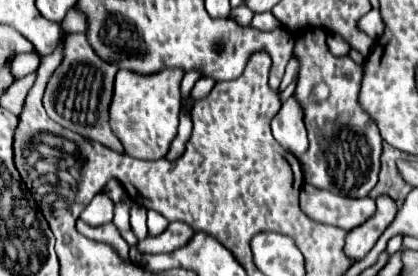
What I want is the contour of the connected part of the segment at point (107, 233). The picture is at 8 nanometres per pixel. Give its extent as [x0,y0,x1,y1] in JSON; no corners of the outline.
[77,220,129,260]

